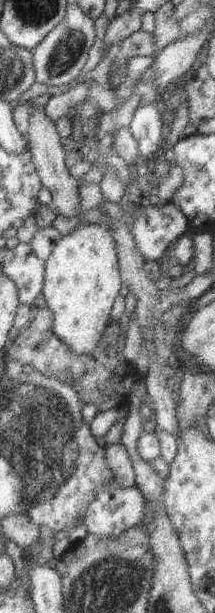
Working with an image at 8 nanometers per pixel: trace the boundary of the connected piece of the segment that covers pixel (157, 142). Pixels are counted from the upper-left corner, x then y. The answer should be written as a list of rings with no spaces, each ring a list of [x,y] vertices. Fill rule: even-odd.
[[[155,102],[139,105],[128,127],[139,145],[139,155],[153,160],[153,153],[163,145],[167,129],[167,121],[159,113]]]

